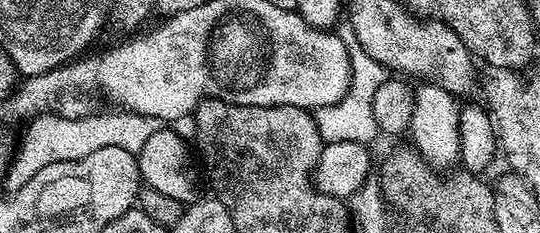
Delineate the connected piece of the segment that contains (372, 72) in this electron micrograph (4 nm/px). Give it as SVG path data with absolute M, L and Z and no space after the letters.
M342 26L339 34L341 40L349 47L351 81L347 93L339 102L335 105L316 108L317 128L325 143L353 141L369 145L372 144L372 139L378 138L379 135L375 125L375 93L379 89L379 85L383 85L383 81L387 78L387 69L379 61L375 61L375 57L371 57L361 49L352 27Z

